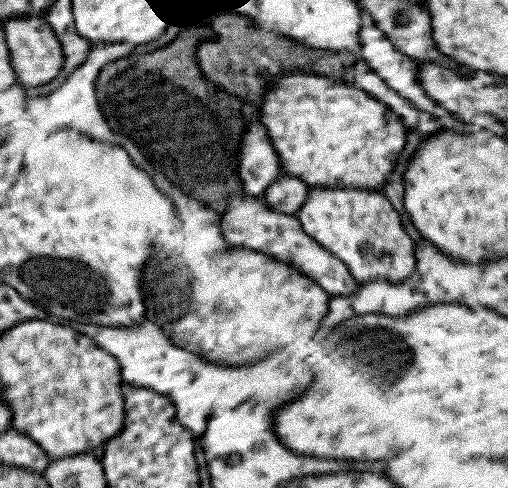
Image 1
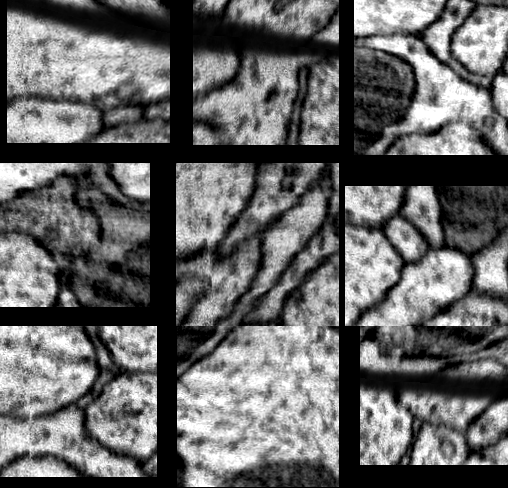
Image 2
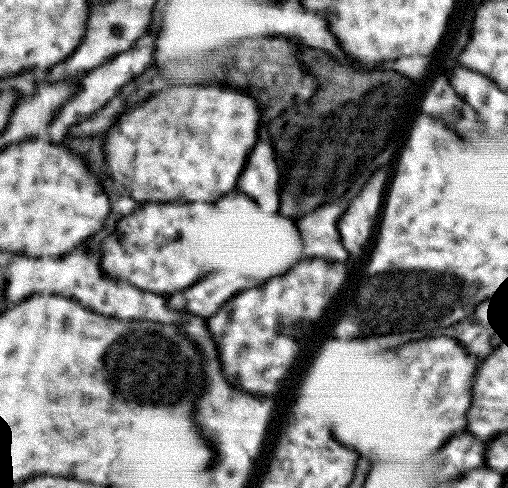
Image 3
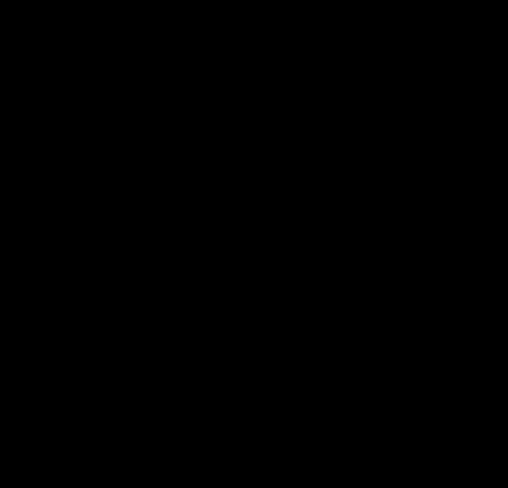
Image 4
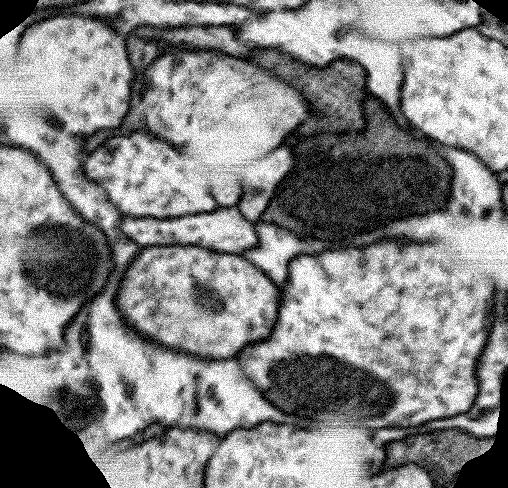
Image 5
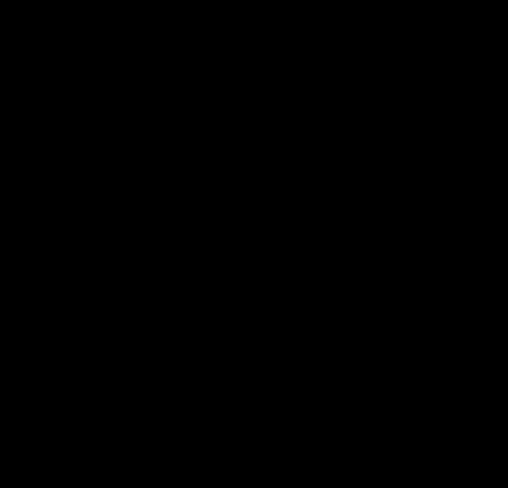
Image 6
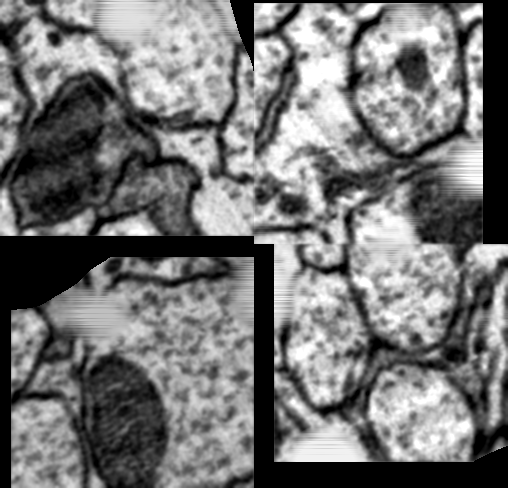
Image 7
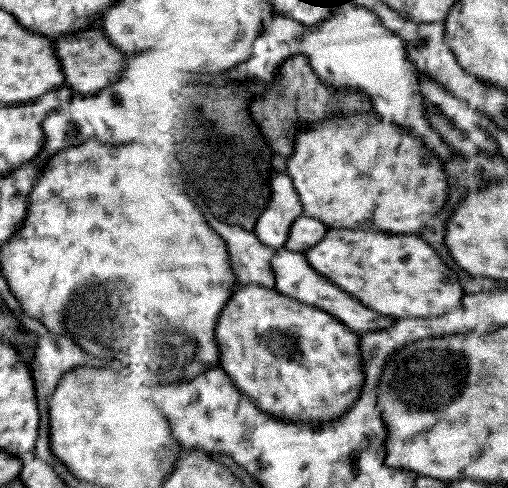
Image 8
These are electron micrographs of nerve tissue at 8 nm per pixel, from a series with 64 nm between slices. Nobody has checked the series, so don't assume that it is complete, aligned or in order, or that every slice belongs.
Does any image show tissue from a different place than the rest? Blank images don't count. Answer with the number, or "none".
none

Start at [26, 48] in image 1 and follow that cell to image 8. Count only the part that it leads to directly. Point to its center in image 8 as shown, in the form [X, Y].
[91, 65]

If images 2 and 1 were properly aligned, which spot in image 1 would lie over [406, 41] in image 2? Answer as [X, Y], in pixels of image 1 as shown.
[108, 52]

